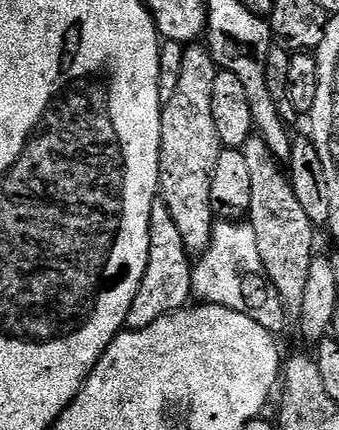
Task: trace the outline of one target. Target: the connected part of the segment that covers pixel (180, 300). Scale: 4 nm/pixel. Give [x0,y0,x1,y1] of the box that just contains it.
[126,201,192,331]

